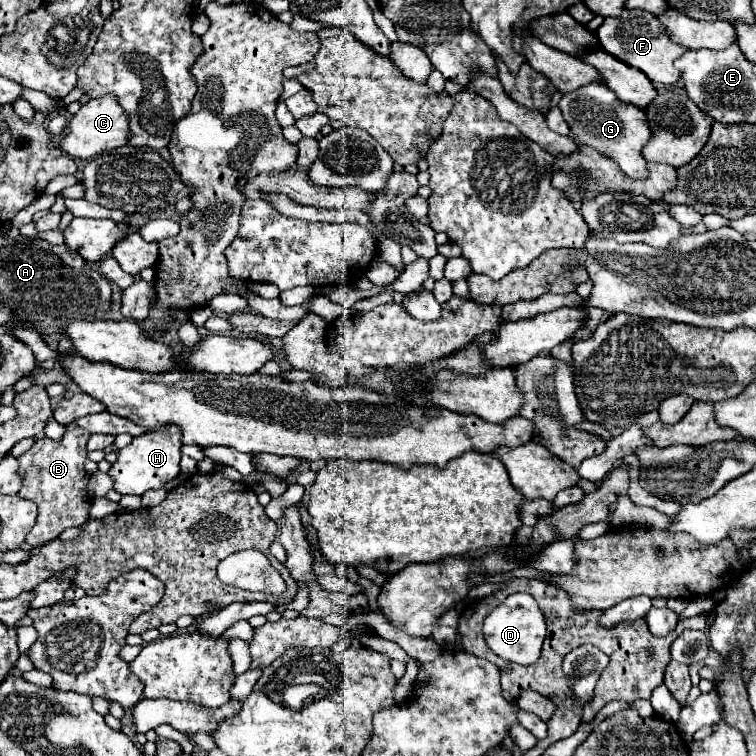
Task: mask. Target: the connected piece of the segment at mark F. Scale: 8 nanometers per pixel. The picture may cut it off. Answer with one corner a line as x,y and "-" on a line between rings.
626,9
622,13
622,17
618,17
618,19
608,17
602,23
602,27
596,31
596,35
606,53
614,55
616,59
624,61
630,67
644,71
654,83
674,85
680,79
680,71
674,67
674,61
680,55
684,55
688,49
682,45
674,45
674,41
670,41
670,35
666,33
666,27
652,13
638,11
638,9
634,9
634,11

